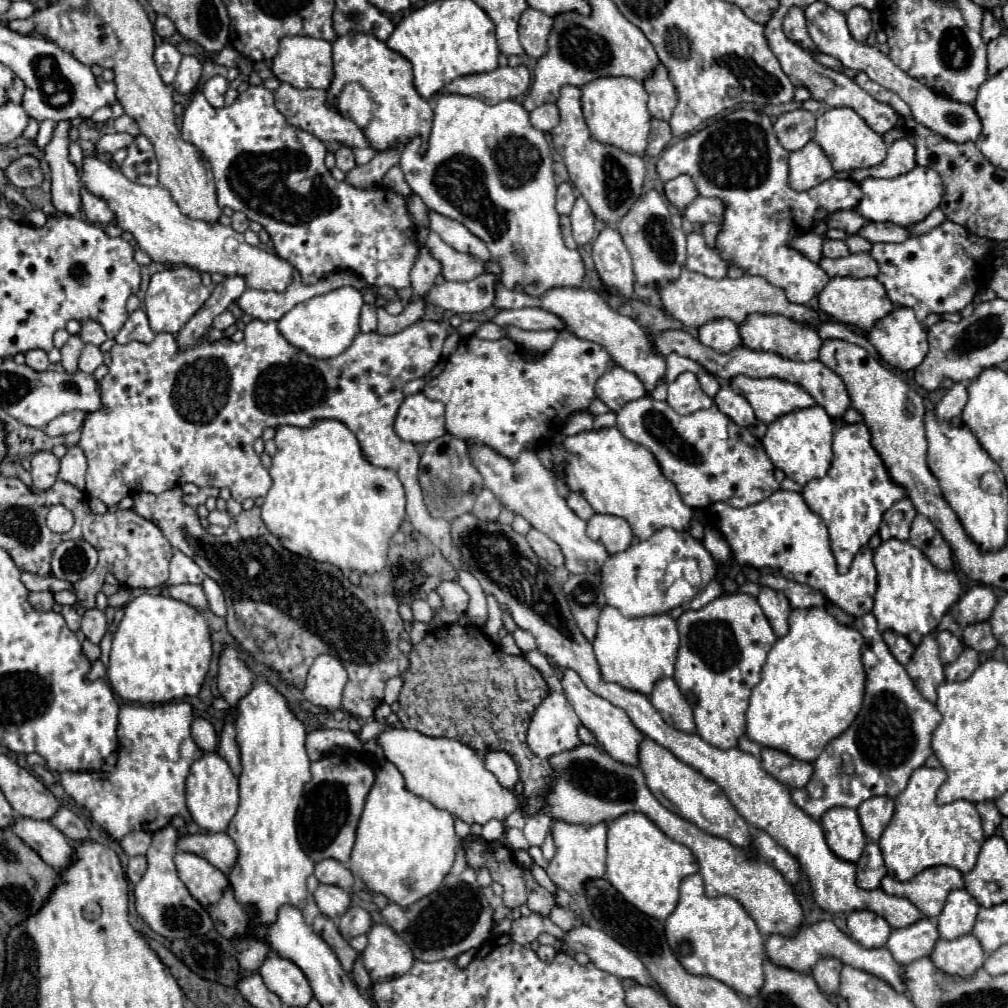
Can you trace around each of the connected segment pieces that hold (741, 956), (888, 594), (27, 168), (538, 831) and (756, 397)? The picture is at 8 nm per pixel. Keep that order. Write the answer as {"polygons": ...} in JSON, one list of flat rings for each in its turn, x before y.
{"polygons":[[[699,873,681,881,679,903,665,921,665,935,669,947,689,973,723,981,745,997,757,995,763,987,763,935,737,899,725,895,715,899,707,897]],[[899,539,883,541,873,553,873,563,877,569,873,615,879,631,897,631,913,645,919,645,927,633,935,631,941,617,959,599,961,585,957,575,953,571,939,571,917,547]],[[23,155,17,161,13,161,7,171,7,179,17,187,17,189,27,189,27,187,37,187,43,181,43,173,39,169,39,161,33,155]],[[539,813,539,815,529,817,529,819,525,821,525,829,523,829,527,841,529,841,531,845,537,845,537,847,539,847,539,845,545,841,545,835,547,835,547,831,549,831,549,823,551,823,551,817,545,815,545,813]],[[737,375,731,379,731,389,743,395,751,403,757,419,767,425,779,415,815,405,815,399,803,387,775,377,751,379,745,375]]]}

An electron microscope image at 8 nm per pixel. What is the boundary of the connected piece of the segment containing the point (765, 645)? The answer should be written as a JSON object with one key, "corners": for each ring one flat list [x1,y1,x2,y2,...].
{"corners":[[731,593,731,595,719,597,699,611,691,611,691,609,685,611,677,619,677,629,679,629,681,643,679,643,673,679,681,689,683,697,689,699,691,703,697,733,703,741,707,741,713,747,731,749,737,745,739,737,745,731,745,711,749,707,751,689,759,683,761,667,777,637,771,625,767,623,757,599,743,593]]}

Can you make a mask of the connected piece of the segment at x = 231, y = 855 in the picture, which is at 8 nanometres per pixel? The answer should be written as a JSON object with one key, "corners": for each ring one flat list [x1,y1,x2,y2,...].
{"corners":[[227,833,185,835,185,837,179,837,177,847,207,859,213,867,217,867,225,875,231,873,231,869,237,861,237,847]]}

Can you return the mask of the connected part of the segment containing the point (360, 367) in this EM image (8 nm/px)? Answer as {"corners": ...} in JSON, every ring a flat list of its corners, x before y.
{"corners":[[251,321,247,327,245,327,245,339,235,343,231,339,221,339,221,341,209,341,207,335,203,335,195,347,185,347,181,349,177,345,177,335,173,333,157,333,155,339,151,343,139,343,139,341,131,341,131,343,125,343,125,345,115,345,111,349,111,365,109,365,109,373,101,379,101,403,103,407,97,411,97,413,89,413,83,427,81,427,81,439,79,439,79,447,83,449,85,457,87,457,87,493,101,499,107,507,111,505,117,505,125,495,131,495,131,493,139,493,139,491,147,491,147,493,163,493,171,487,181,487,185,483,195,483,197,487,227,487,231,493,233,493,233,499,235,501,245,501,245,499,255,499,255,497,265,497,269,487,271,487,271,477,267,473,267,469,262,465,260,456,253,449,253,441,257,437,263,435,263,431,267,427,281,427,281,425,293,425,293,427,301,427,301,429,307,429,311,427,315,421,319,419,337,419,341,423,345,423,351,433,357,437,359,445,361,445,361,451,365,455,365,459,375,465,375,467,383,467,383,469,391,469,399,475,399,481,403,483,403,489,405,489,405,499,407,499,407,517,411,521,411,525,415,527,415,531,419,531,423,537,431,539,431,543,435,543,435,547,439,547,439,551,457,567,459,571,459,585,467,591,469,595,469,607,467,607,467,615,471,617,471,623,477,625,477,627,483,627,487,623,487,601,485,601,485,593,479,585,479,581,463,571,463,567,459,565,459,553,457,549,453,547,451,543,451,535,449,535,449,521,445,519,435,519,429,515,425,503,423,503,423,495,421,495,421,487,419,487,419,481,417,481,417,473,419,473,419,453,415,449,413,443,407,443,403,439,397,437,397,433,393,431,393,421,395,421,395,415,397,415,397,409,399,405,403,403,405,395,403,395,403,385,407,381,413,381,413,379,419,379,419,377,425,377,439,361,441,357,441,347,443,347,443,341,447,337,447,331,437,323,437,321,417,321,413,325,409,325,407,329,395,333,395,335,379,335,379,333,359,333,355,337,355,341,351,343,351,347,347,351,343,351,339,357,333,357,333,359,315,359,303,351,299,351,297,347,293,347,291,343,287,343,287,339,279,333,277,329,277,321]]}

